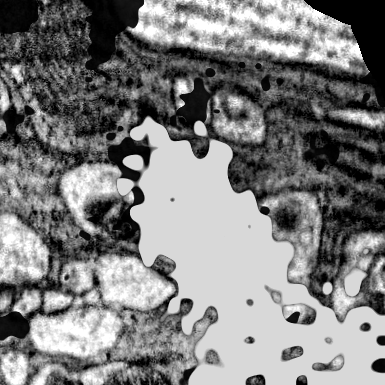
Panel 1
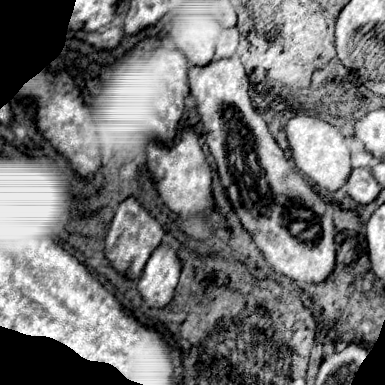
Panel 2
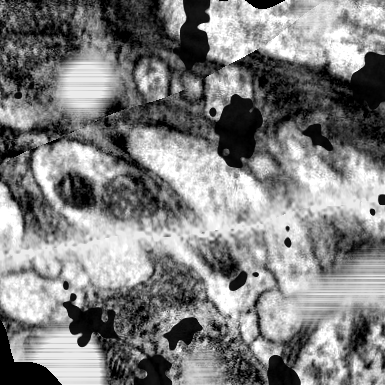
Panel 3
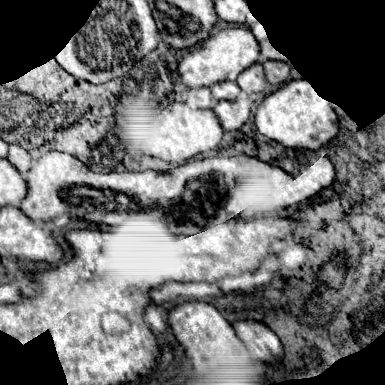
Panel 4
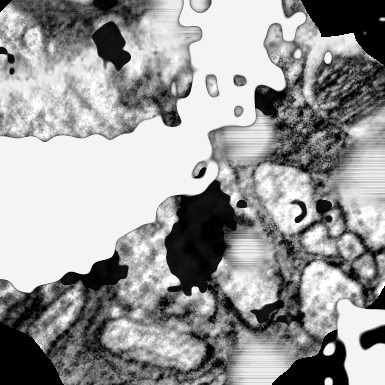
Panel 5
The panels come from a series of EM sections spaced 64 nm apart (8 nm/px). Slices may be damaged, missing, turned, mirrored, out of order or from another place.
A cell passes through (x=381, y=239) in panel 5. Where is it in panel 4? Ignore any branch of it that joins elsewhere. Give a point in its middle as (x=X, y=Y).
(x=226, y=53)

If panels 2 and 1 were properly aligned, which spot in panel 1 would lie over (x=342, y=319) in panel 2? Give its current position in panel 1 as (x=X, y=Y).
(x=15, y=154)

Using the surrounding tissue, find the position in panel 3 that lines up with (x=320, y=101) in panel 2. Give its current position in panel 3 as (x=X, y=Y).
(x=137, y=309)

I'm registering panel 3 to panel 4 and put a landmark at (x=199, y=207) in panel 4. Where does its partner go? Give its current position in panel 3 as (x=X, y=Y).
(x=116, y=191)

